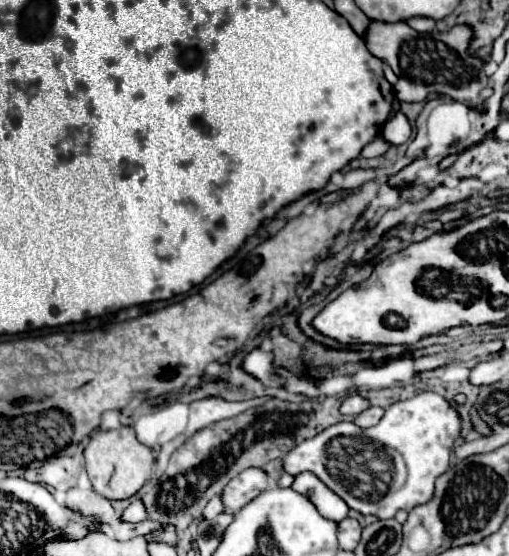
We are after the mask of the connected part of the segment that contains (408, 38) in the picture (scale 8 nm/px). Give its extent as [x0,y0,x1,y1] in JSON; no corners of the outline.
[364,22,490,112]

